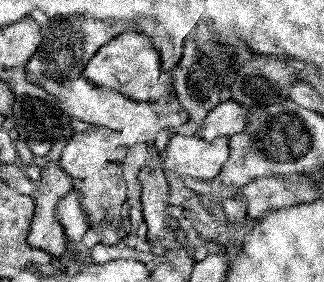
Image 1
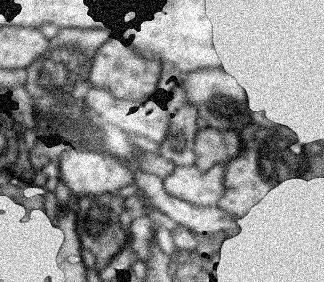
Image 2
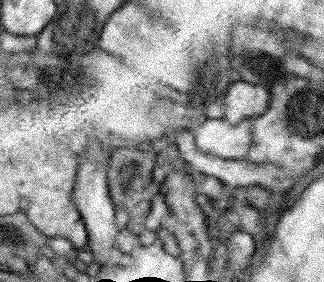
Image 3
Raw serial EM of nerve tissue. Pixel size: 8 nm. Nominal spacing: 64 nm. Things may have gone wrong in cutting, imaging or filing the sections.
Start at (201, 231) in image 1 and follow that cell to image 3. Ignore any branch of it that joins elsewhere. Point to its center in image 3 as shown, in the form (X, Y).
(246, 218)

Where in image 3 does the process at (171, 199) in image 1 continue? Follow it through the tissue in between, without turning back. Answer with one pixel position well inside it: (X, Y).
(211, 188)

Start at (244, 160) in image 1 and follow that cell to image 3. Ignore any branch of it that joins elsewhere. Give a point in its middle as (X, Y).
(307, 121)

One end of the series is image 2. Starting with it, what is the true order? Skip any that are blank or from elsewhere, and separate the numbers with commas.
2, 3, 1

